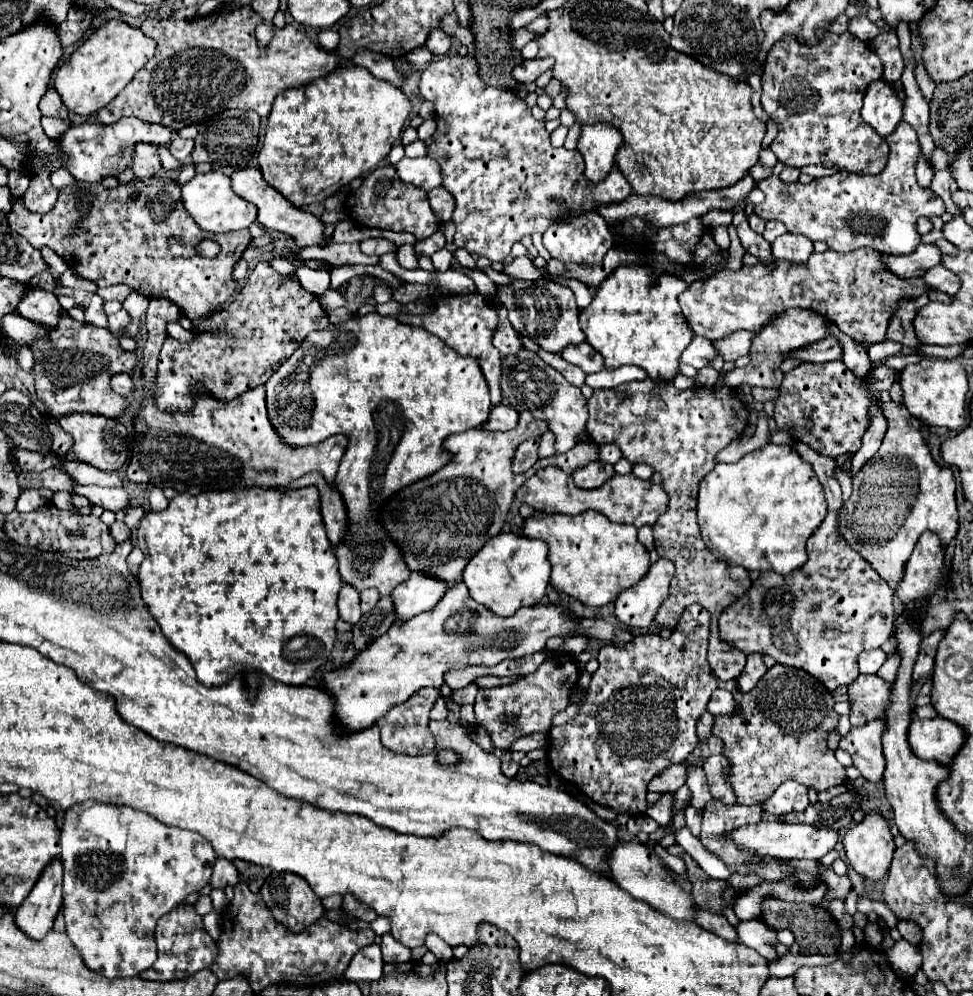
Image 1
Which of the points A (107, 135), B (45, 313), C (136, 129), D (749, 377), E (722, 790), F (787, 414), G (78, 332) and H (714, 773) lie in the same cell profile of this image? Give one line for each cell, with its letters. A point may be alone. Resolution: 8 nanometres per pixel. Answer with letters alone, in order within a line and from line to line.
A C
B
D
E H
F
G

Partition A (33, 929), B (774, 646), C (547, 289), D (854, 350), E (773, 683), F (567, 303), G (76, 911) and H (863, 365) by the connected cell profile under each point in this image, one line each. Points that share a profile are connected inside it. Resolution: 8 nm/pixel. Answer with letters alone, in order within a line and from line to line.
A
B
C F
D H
E
G

